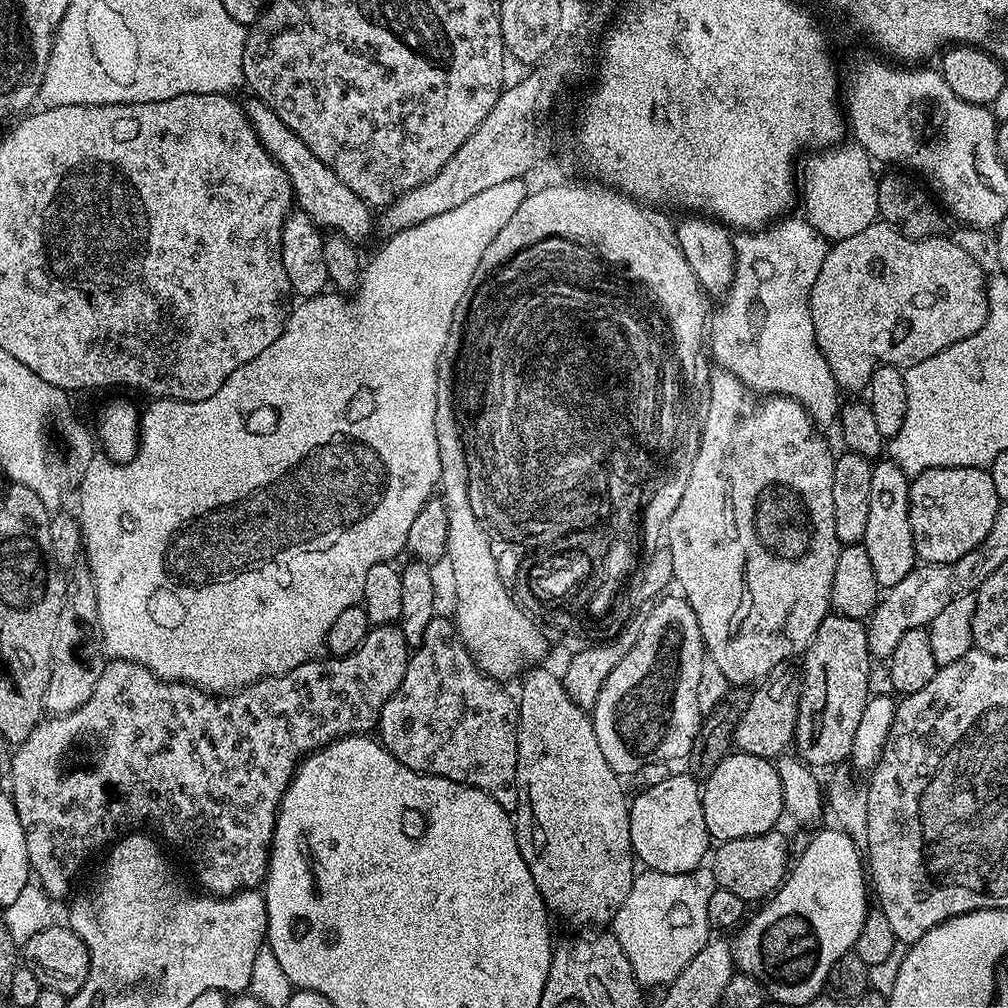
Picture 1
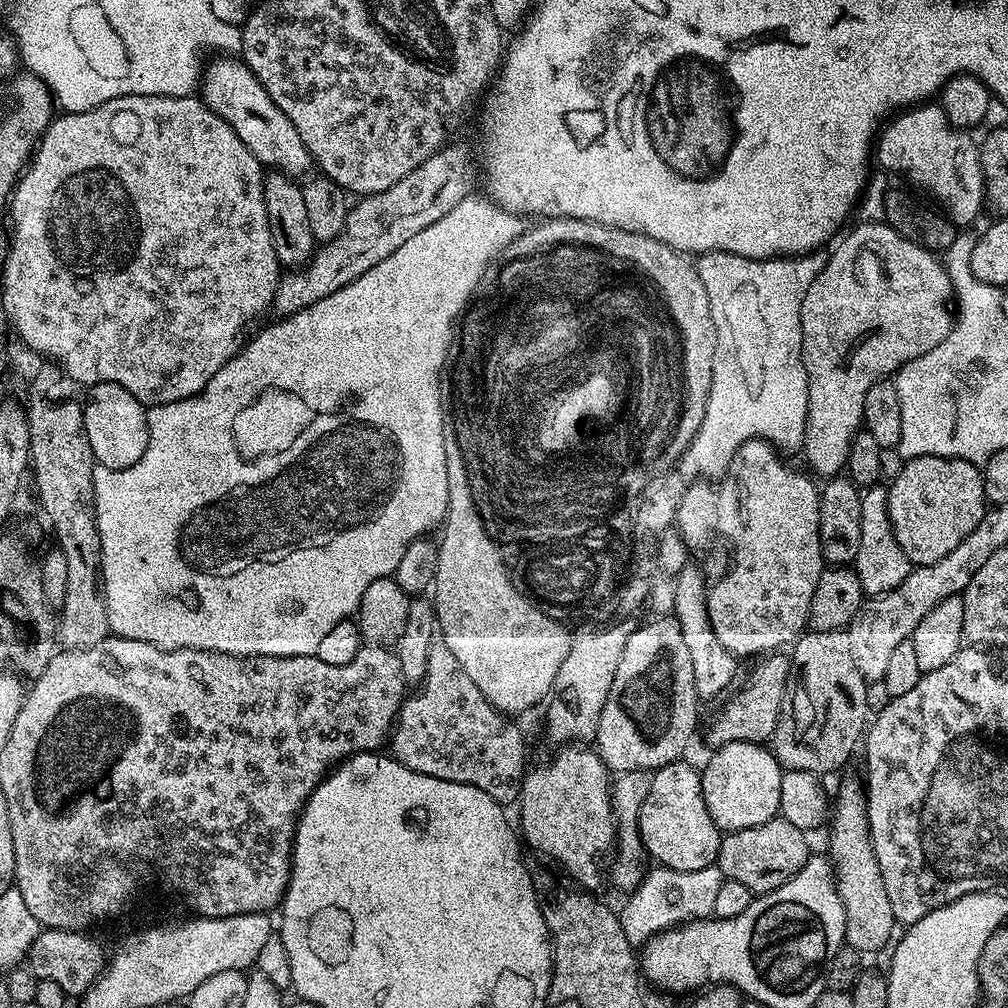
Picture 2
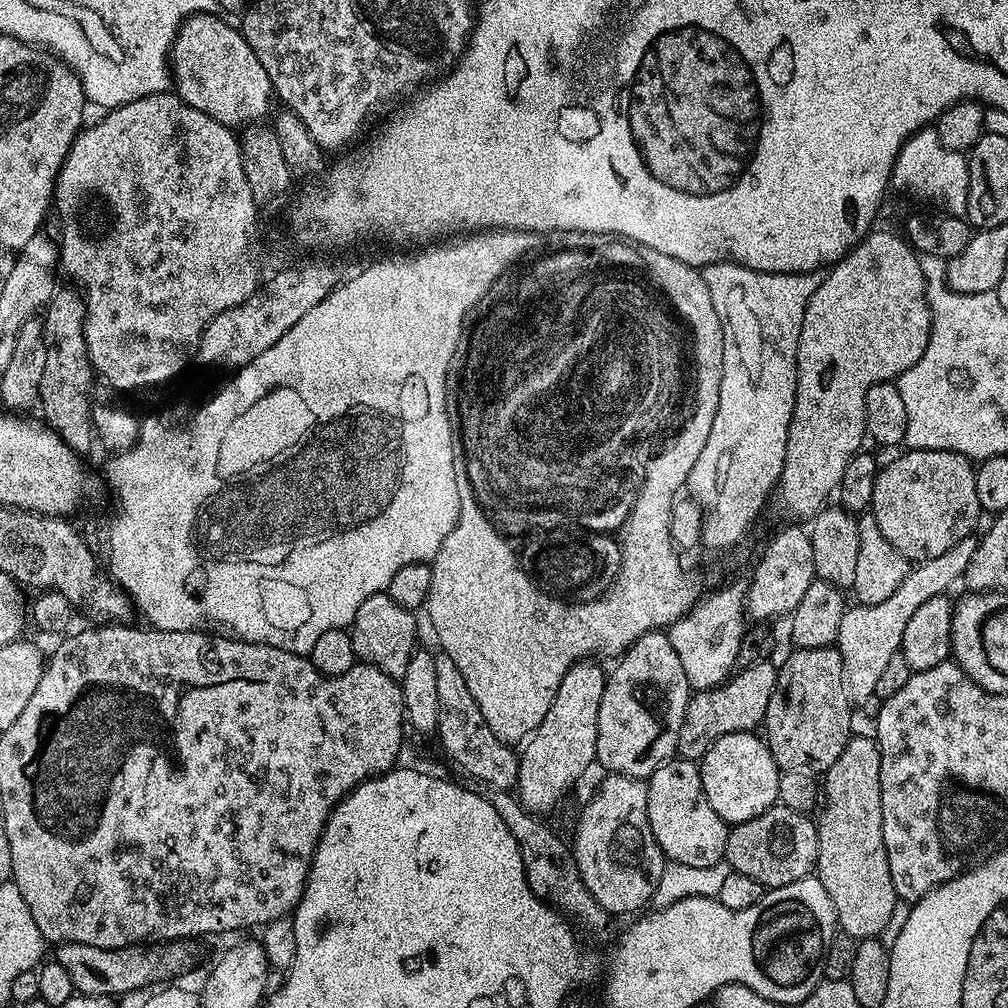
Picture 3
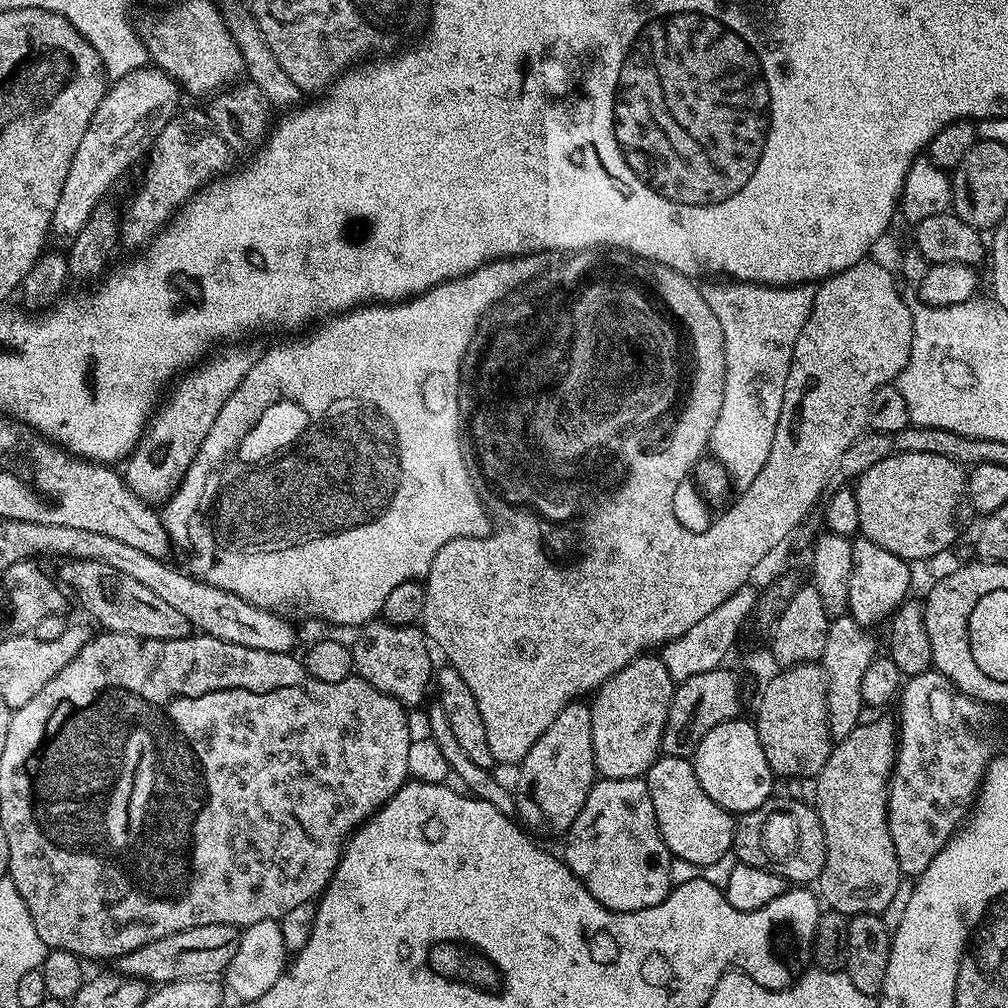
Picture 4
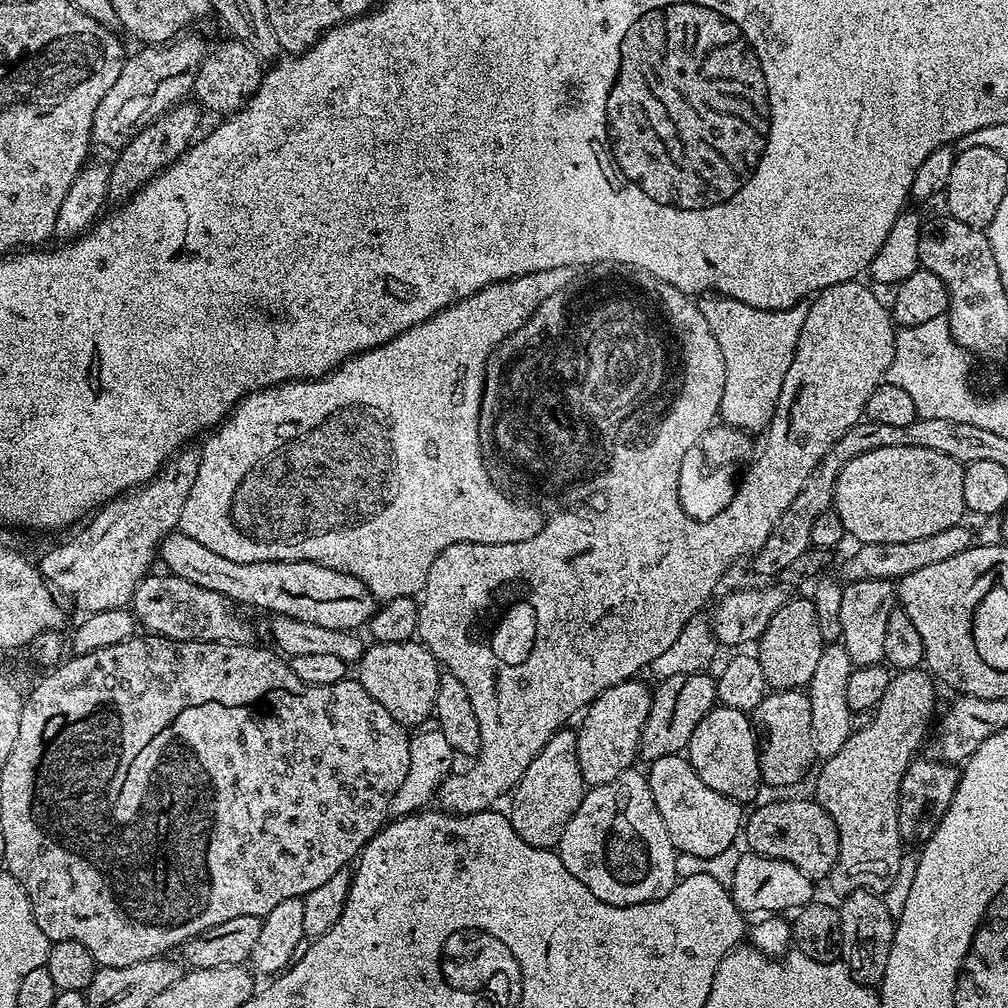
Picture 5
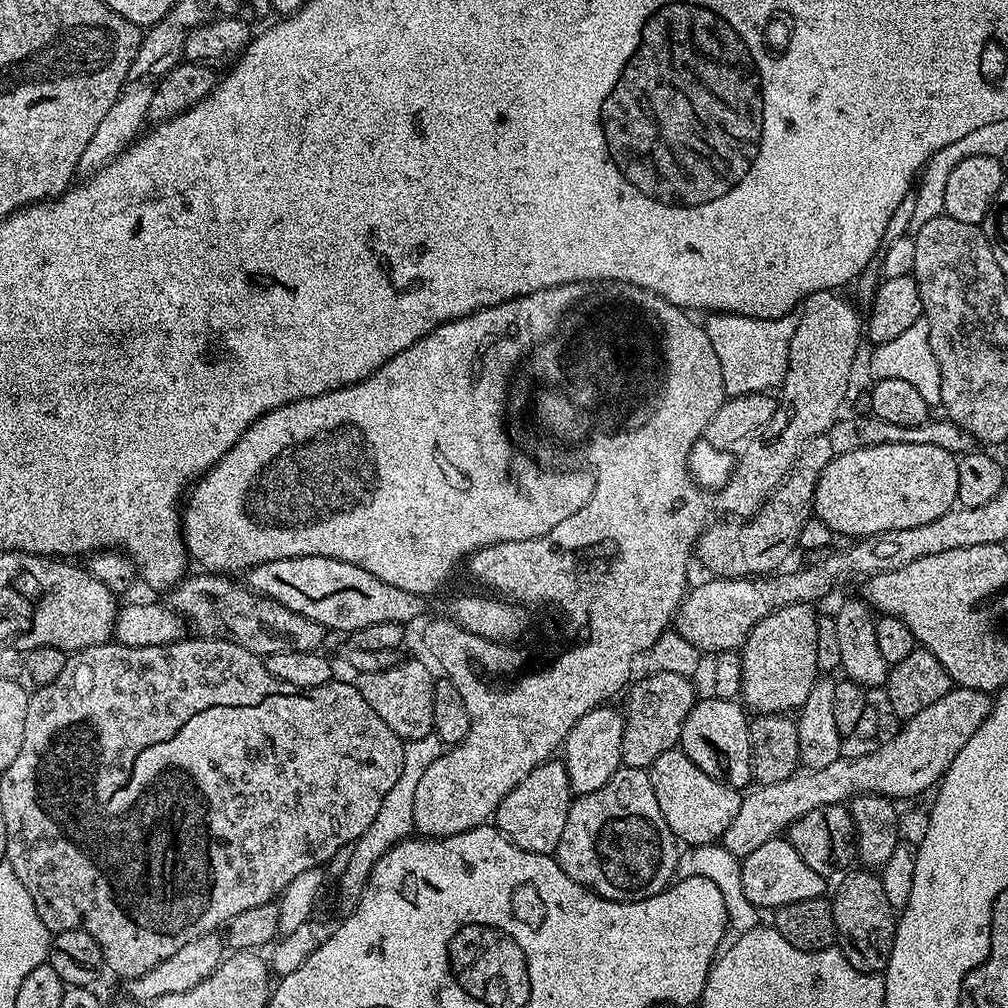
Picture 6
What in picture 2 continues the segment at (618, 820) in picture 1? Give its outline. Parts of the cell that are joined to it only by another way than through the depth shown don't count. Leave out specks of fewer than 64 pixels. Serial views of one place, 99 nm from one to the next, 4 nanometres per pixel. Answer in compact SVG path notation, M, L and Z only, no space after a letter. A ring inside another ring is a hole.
M564 746L556 750L552 760L538 765L537 768L529 767L524 774L519 808L518 832L523 843L527 847L529 844L534 851L541 852L546 859L553 860L548 862L555 865L561 873L564 871L569 876L569 881L575 882L585 890L596 890L600 884L600 863L607 852L609 855L613 851L618 839L616 816L612 812L610 773L600 753L588 746Z

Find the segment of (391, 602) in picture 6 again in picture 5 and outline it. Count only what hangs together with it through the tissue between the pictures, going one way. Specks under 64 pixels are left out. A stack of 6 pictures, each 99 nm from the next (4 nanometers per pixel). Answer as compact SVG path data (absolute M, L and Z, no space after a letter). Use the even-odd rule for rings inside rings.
M171 532L160 542L159 563L164 563L171 575L186 578L202 590L214 590L237 606L249 604L272 616L298 618L298 622L314 622L326 630L360 630L376 614L376 595L358 578L322 566L316 560L267 560L266 562L230 562L222 554L214 554L202 542L194 542L185 532Z

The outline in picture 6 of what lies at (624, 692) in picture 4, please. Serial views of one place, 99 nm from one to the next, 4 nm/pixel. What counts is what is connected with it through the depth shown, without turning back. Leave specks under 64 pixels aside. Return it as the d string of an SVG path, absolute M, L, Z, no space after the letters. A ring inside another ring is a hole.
M601 706L582 714L570 730L562 745L562 763L568 781L576 796L585 796L594 790L602 790L606 782L622 767L620 762L620 743L622 742L622 716L609 706Z

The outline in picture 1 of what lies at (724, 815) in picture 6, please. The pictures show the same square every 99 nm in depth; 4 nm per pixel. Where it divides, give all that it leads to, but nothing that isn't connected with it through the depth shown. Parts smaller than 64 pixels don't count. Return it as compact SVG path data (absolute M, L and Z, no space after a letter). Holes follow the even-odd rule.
M673 771L666 782L641 788L631 797L630 842L635 859L645 869L662 874L686 874L701 867L709 855L710 837L706 830L706 814L702 814L701 781L693 773Z

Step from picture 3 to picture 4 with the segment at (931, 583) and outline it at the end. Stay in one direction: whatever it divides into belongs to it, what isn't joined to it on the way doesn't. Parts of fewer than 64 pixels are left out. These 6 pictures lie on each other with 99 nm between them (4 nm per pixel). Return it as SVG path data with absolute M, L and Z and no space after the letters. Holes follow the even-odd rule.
M847 614L835 617L828 625L826 650L822 657L824 677L828 679L828 729L833 741L846 738L858 724L858 710L862 710L862 674L870 667L870 662L878 655L873 633L863 628Z

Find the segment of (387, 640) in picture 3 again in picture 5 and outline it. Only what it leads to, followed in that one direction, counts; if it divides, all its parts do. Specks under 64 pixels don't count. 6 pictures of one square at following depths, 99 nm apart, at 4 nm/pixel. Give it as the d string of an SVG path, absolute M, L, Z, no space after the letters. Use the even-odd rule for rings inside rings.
M416 638L406 642L369 643L354 668L366 694L370 694L374 702L379 702L390 713L390 718L409 730L427 725L433 719L436 710L434 698L438 698L441 671L440 661Z

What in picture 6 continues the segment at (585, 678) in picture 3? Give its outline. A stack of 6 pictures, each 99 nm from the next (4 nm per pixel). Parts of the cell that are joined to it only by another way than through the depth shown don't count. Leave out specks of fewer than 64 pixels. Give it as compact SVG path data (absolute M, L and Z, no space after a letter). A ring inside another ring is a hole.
M549 758L530 770L530 774L526 774L526 778L522 778L522 782L518 782L518 786L502 798L494 815L495 827L522 850L553 855L562 838L562 829L566 827L566 814L573 799L574 793L563 763L559 759Z

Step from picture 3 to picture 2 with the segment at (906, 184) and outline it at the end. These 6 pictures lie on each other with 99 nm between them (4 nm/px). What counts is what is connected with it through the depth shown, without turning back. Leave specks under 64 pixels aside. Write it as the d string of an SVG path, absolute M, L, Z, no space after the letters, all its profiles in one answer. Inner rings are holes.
M925 102L903 109L881 127L874 144L874 160L892 172L905 172L916 184L928 184L929 194L937 200L935 203L943 209L953 224L957 226L972 224L980 212L980 207L983 209L986 204L986 181L977 141L975 139L972 141L968 136L971 135L965 129L955 128L948 121L939 103Z

